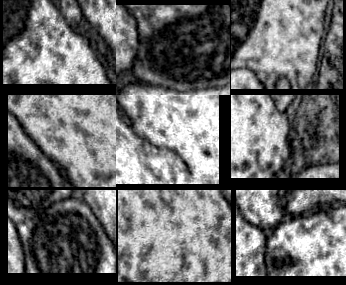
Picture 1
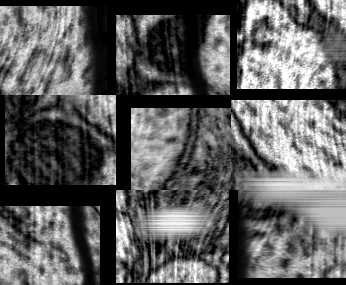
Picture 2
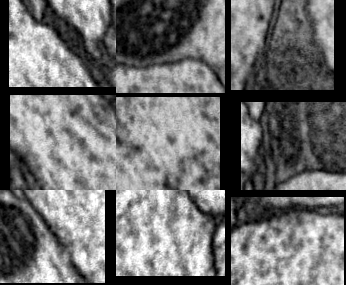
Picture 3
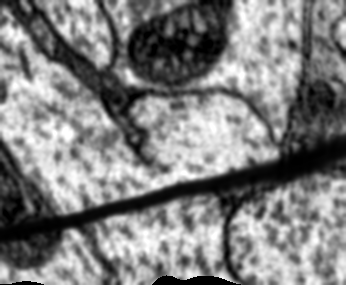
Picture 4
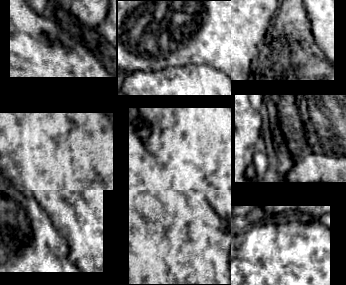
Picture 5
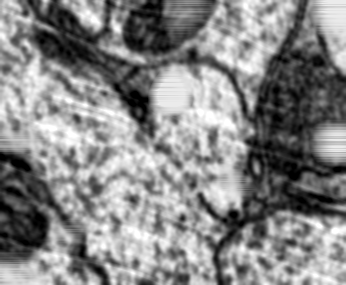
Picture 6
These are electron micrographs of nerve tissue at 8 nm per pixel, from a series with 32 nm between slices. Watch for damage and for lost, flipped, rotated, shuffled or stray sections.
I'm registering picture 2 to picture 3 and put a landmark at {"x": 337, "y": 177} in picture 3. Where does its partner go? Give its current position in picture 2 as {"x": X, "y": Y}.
{"x": 193, "y": 262}

